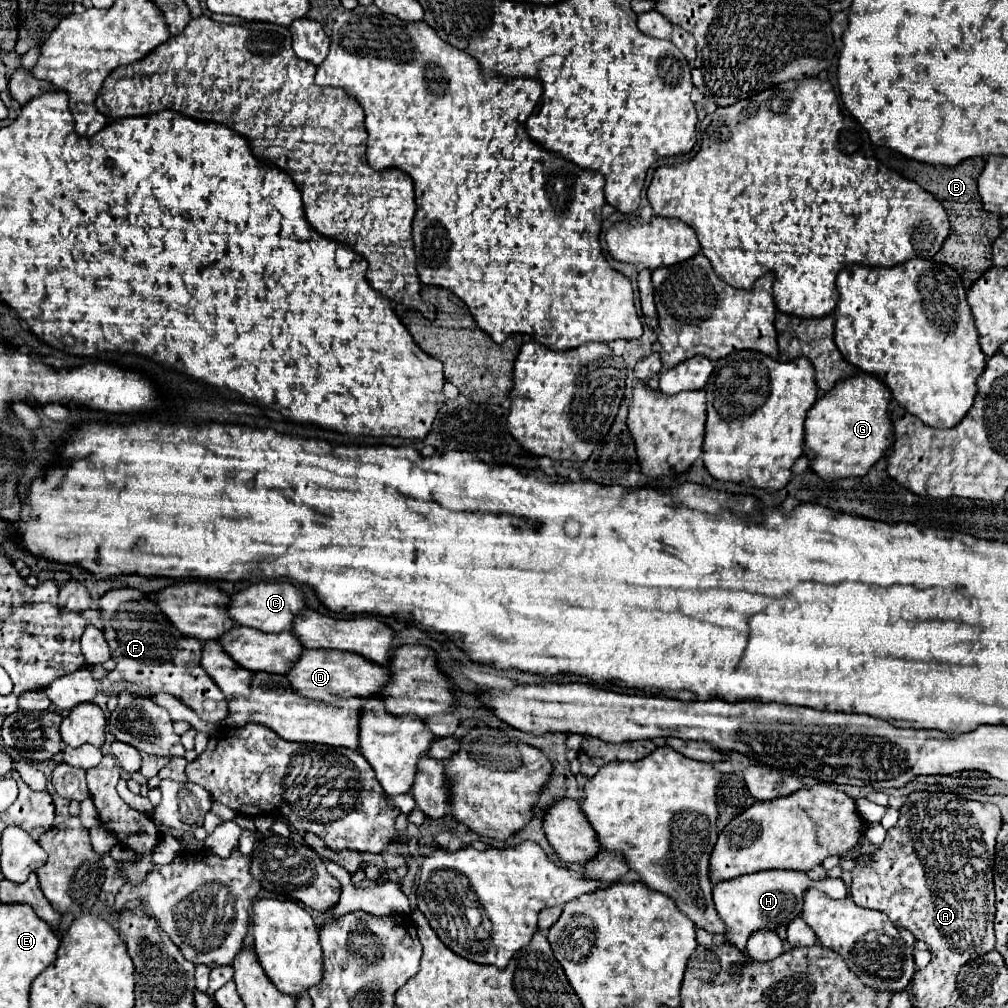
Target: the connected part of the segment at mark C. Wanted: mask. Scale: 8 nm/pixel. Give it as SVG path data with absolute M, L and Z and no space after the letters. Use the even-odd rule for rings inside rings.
M258 581L253 586L231 596L229 614L241 626L251 626L263 632L291 632L291 622L299 610L305 610L305 594L287 581Z

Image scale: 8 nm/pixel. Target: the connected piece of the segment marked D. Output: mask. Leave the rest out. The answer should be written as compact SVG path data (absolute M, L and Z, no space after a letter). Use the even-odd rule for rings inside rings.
M305 649L299 662L287 674L291 686L307 698L329 700L329 698L371 698L387 686L387 666L371 664L359 654L347 654L333 649Z

